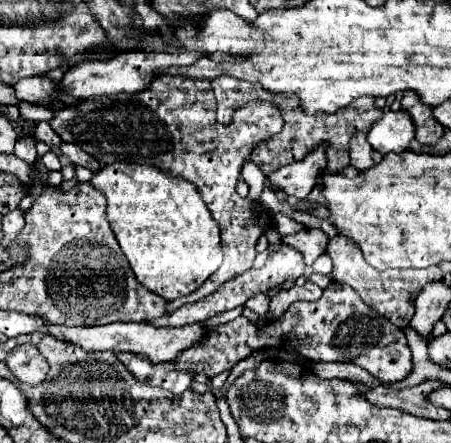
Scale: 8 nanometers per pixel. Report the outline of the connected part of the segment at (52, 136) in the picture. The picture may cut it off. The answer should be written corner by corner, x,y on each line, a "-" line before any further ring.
39,122
39,124
35,126
33,136
35,136
37,140
43,140
45,144
49,144
49,146
51,146
51,150
57,150
57,148
59,148
59,144
61,144
61,138
59,138
59,136
57,136
57,132
49,126
49,122

